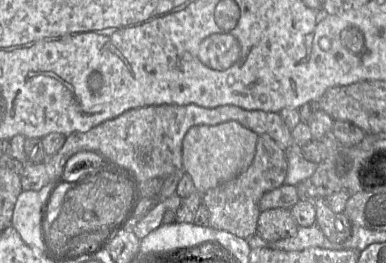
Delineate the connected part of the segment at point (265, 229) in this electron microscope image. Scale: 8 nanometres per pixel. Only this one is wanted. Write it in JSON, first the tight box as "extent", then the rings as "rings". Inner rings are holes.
{"extent":[257,208,299,242],"rings":[[[273,208],[260,213],[257,234],[266,241],[274,242],[294,237],[299,228],[288,208]]]}

